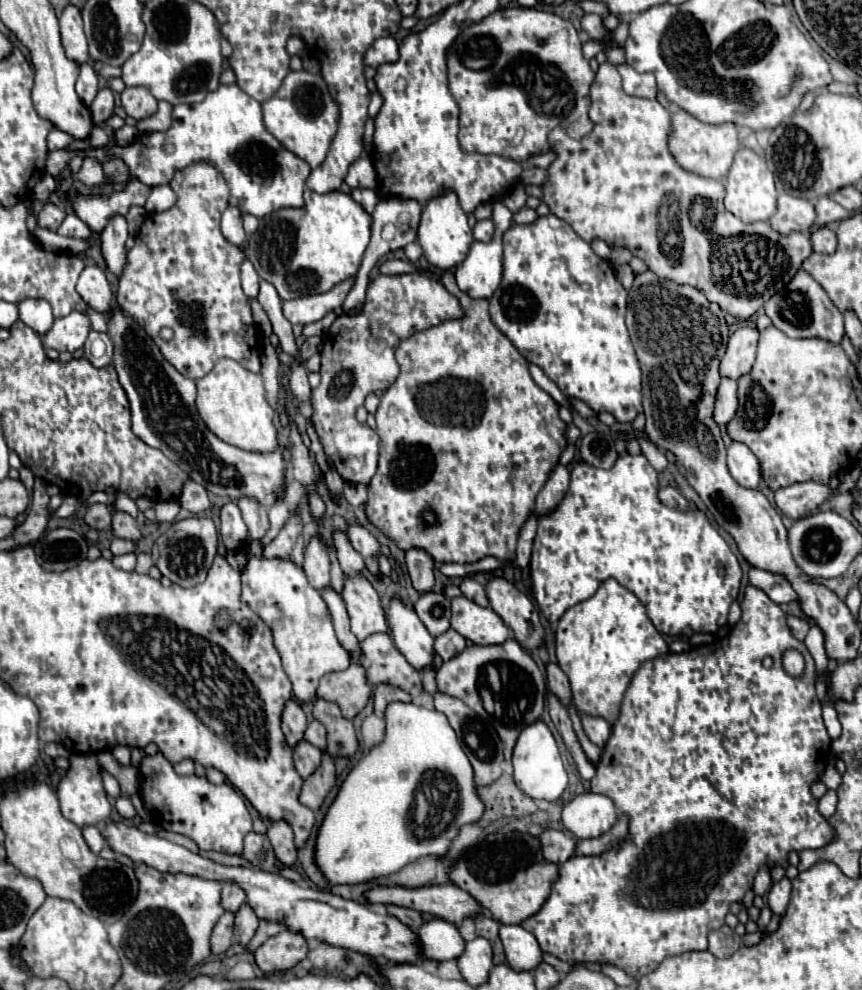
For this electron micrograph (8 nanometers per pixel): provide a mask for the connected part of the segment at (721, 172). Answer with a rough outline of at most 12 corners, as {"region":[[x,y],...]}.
{"region":[[673,114],[669,150],[693,174],[725,178],[737,126]]}

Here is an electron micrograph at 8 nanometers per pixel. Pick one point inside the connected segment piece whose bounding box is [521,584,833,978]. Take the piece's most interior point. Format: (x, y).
(715, 750)

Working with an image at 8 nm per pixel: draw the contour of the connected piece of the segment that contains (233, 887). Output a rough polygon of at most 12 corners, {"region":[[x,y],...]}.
{"region":[[225,880],[221,904],[229,912],[237,912],[245,902],[239,884]]}

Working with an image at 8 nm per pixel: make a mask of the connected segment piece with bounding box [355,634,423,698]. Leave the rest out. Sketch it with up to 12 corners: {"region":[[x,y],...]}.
{"region":[[389,634],[359,642],[355,662],[371,686],[391,684],[413,698],[421,670],[399,654]]}

